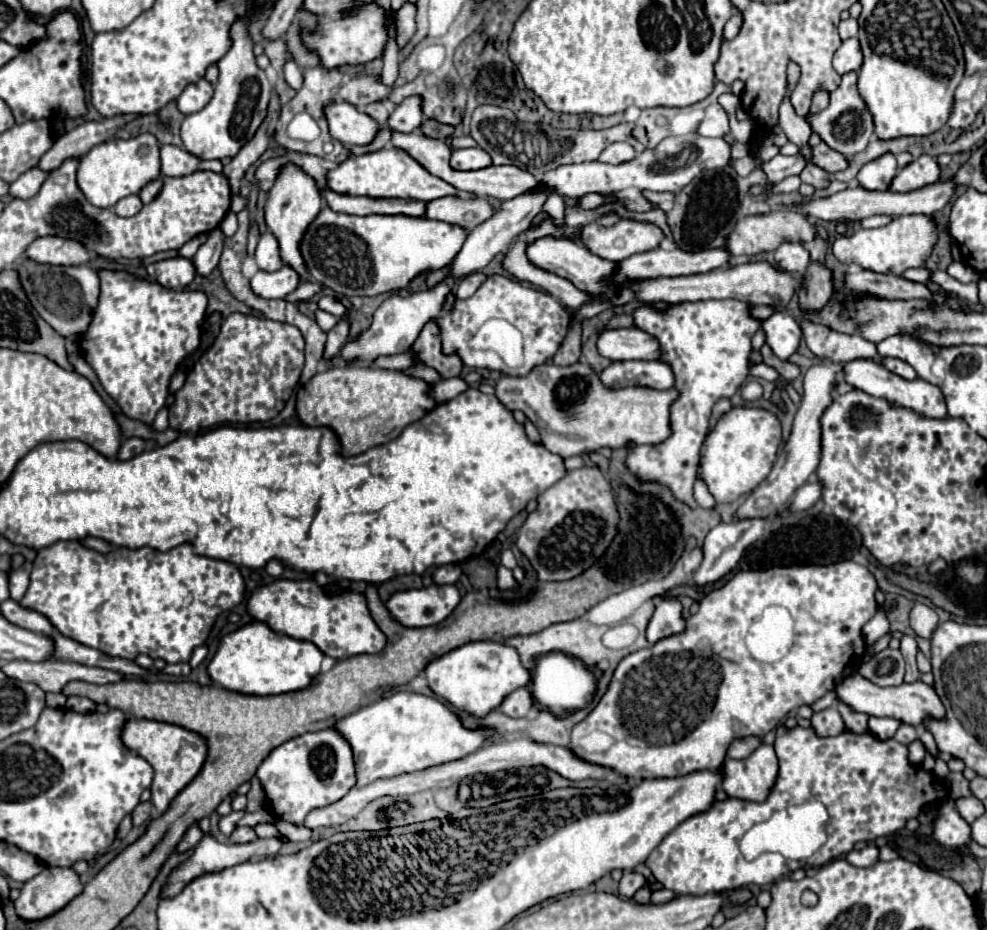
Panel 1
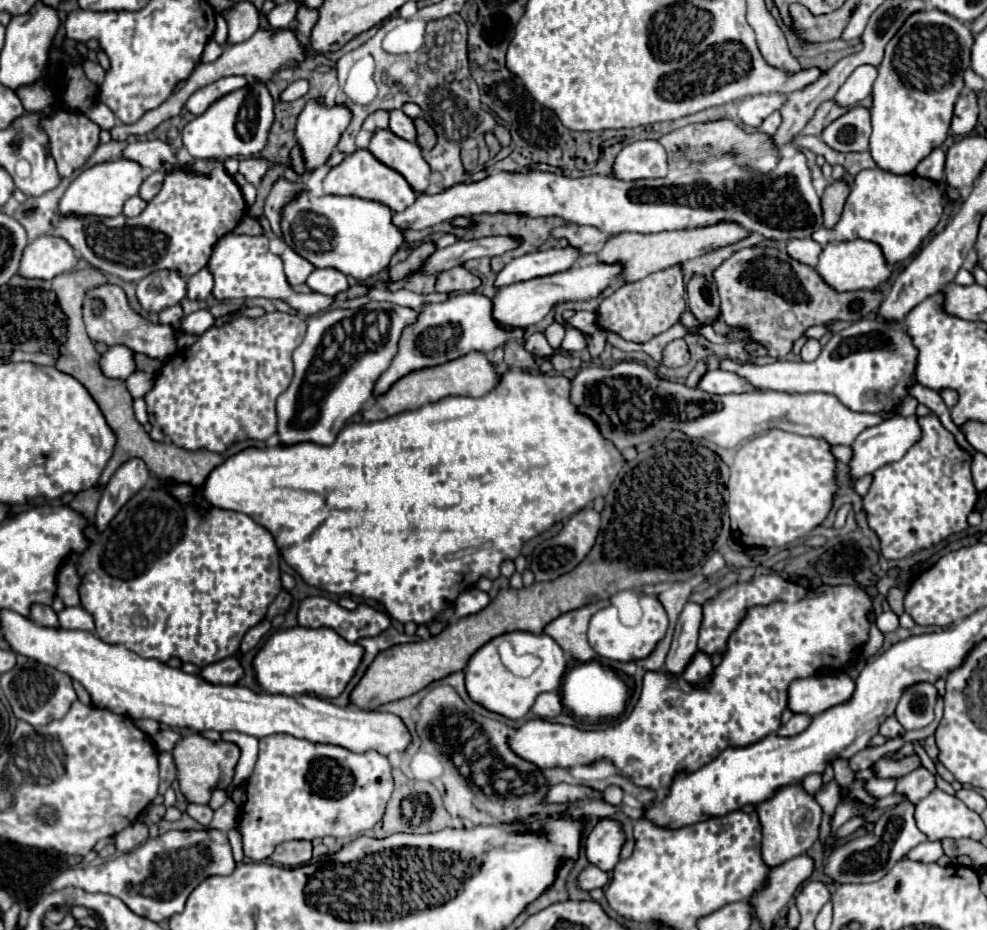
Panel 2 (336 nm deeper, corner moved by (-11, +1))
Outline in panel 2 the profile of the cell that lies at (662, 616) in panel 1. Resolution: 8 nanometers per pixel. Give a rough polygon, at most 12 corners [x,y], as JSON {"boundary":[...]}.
{"boundary":[[698,652],[686,668],[684,680],[706,686],[712,674],[708,654]]}

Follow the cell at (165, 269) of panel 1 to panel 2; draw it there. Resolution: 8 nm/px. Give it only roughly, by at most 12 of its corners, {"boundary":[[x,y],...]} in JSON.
{"boundary":[[158,270],[136,284],[146,312],[176,306],[186,296],[186,278]]}

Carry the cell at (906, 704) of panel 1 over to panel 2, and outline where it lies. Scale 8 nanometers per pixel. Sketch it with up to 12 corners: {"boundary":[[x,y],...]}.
{"boundary":[[844,672],[800,678],[788,708],[816,716],[846,702],[854,680]]}

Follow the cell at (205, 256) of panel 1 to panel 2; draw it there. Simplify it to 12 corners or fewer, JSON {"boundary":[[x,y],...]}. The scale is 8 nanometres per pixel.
{"boundary":[[202,268],[186,282],[188,300],[206,300],[214,278]]}

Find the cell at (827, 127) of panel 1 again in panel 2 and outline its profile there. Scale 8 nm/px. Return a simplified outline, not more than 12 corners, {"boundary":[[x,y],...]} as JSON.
{"boundary":[[862,106],[834,120],[822,140],[838,152],[864,152],[870,112]]}

